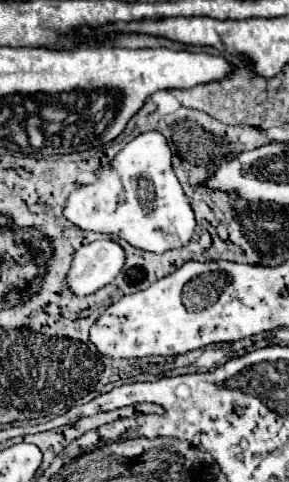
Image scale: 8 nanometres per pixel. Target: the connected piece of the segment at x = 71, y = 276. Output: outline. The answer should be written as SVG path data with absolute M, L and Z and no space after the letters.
M98 239L80 247L72 255L72 265L66 273L66 287L74 295L90 295L114 281L124 265L124 249L110 241Z

